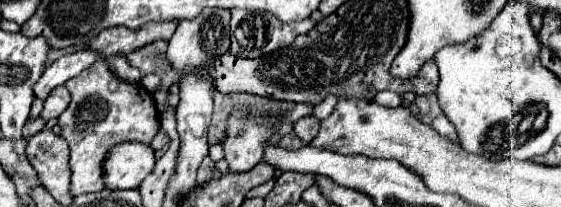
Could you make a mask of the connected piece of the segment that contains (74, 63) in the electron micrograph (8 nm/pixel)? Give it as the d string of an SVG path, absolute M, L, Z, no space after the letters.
M80 49L80 51L74 51L70 55L60 57L50 67L46 67L42 77L34 85L34 97L44 101L54 87L64 85L68 79L76 77L80 71L90 67L96 59L100 59L100 55L94 51L88 51L88 49Z

